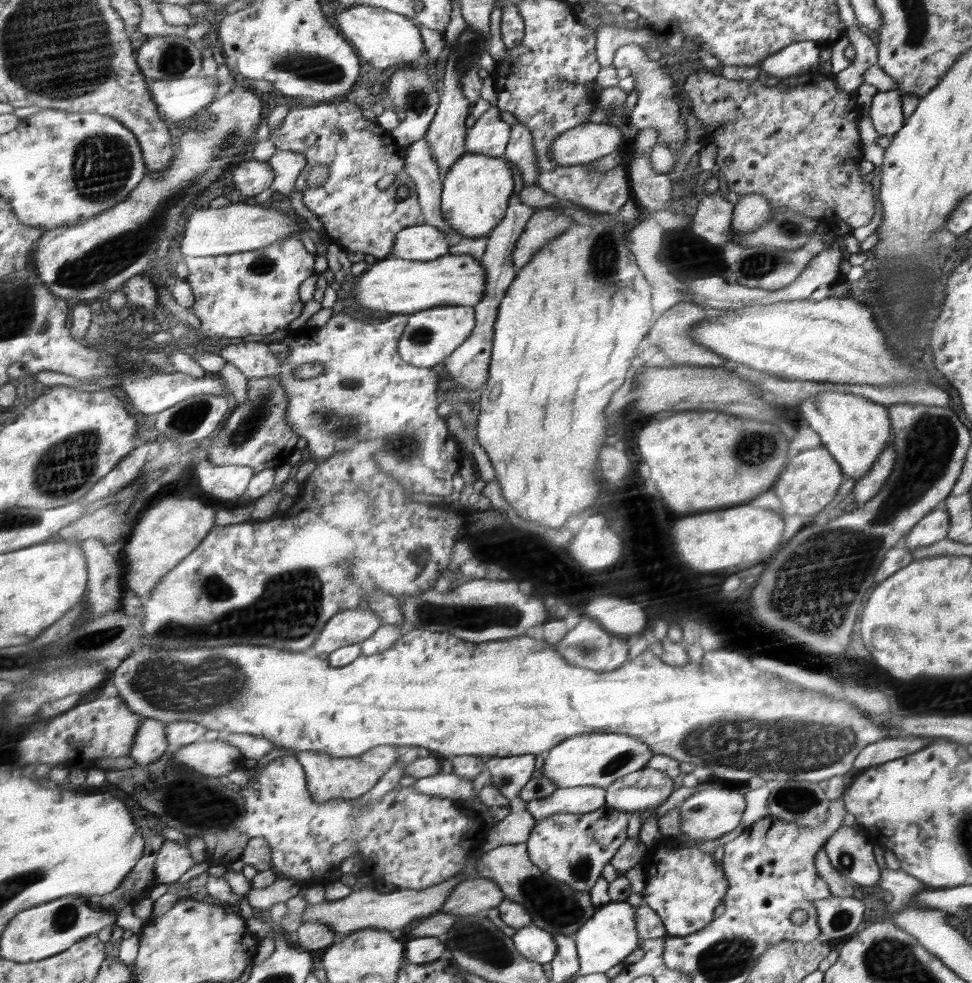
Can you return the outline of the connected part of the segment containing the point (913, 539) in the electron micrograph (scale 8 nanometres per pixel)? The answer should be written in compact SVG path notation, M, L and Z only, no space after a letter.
M942 502L905 536L905 547L909 551L918 549L918 546L934 547L934 542L947 538L949 524L949 512L946 509L946 503Z

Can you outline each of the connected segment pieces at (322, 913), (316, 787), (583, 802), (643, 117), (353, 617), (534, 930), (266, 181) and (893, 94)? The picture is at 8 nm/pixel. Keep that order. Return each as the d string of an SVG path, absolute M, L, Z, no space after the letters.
M464 876L451 877L446 882L435 884L422 890L400 889L392 891L389 894L380 894L374 889L360 889L352 891L347 898L334 900L334 902L322 902L322 904L312 904L307 906L301 917L301 923L319 922L327 924L332 932L337 934L351 934L351 932L361 930L361 928L376 928L396 930L404 924L410 924L414 918L427 919L430 914L434 914L438 908L445 906L446 900L450 896L450 891L464 882Z
M383 744L383 746L371 748L365 754L346 758L334 758L311 750L300 750L294 755L298 760L302 760L301 765L305 776L310 776L310 792L314 792L314 800L329 802L334 798L355 800L364 795L376 783L380 782L381 776L384 776L390 770L402 751L403 749L400 746Z
M598 786L559 788L546 798L526 802L520 810L532 815L536 821L561 812L586 814L605 806L605 794L605 789Z
M630 43L621 46L612 58L612 65L616 68L628 66L631 68L631 76L636 80L636 89L639 93L638 101L634 106L634 110L627 119L628 128L631 133L642 130L643 128L656 128L658 130L658 140L664 141L669 145L670 150L684 150L687 140L687 131L685 119L681 116L681 106L675 100L674 92L670 90L674 88L674 80L670 77L671 72L662 74L660 62L646 58L644 50L638 44Z
M370 609L346 610L334 615L322 627L313 648L317 656L337 651L350 644L364 643L382 626L381 617Z
M534 924L517 929L512 939L522 956L538 964L546 964L557 955L558 947L554 935Z
M251 158L242 163L238 163L234 170L236 185L236 196L256 196L271 188L275 172L267 162L258 162Z
M878 91L871 102L869 116L879 136L892 138L905 121L903 115L902 91Z

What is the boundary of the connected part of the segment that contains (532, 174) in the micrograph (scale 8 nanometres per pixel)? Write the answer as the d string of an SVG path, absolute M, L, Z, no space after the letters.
M519 121L512 125L512 138L505 148L504 158L516 164L516 168L522 173L524 188L537 184L540 168L537 167L538 156L533 147L533 135L531 130Z

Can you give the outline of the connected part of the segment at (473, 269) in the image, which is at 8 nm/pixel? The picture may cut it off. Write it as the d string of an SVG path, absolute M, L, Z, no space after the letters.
M451 254L429 261L406 260L390 256L369 266L350 291L358 304L382 314L412 314L442 305L474 307L484 298L488 274L481 262L466 254Z

